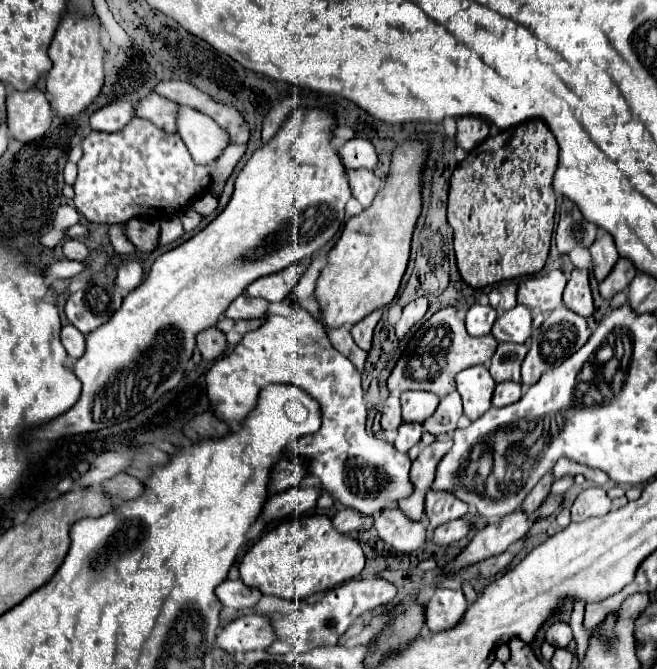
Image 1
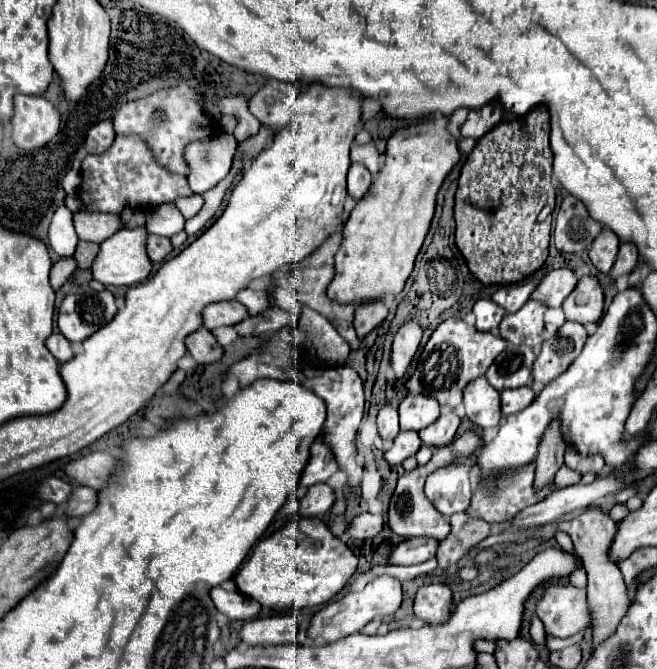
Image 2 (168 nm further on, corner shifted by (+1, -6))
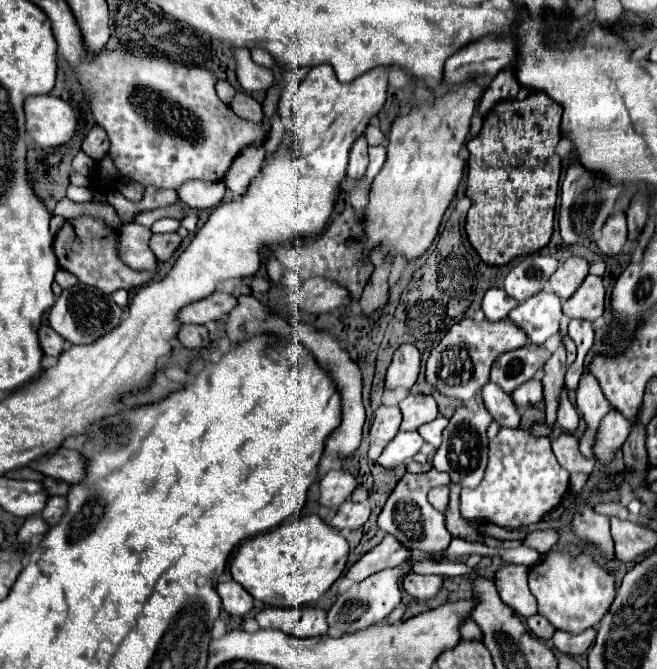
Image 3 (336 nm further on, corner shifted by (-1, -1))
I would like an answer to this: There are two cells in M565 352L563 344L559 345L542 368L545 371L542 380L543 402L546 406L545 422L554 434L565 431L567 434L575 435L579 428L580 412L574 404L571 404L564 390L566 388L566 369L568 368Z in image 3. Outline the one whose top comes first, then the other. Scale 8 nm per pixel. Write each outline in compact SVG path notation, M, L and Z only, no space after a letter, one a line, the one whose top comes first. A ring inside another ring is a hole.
M563 344L559 345L542 368L545 371L545 376L542 380L543 402L546 406L545 422L553 430L554 434L558 434L560 431L560 426L557 425L557 415L561 391L566 388L566 369L568 367L565 361L565 352Z
M565 390L561 391L557 425L560 426L560 431L565 431L567 434L575 435L577 428L579 428L580 412L574 404L571 404L571 401L567 396Z

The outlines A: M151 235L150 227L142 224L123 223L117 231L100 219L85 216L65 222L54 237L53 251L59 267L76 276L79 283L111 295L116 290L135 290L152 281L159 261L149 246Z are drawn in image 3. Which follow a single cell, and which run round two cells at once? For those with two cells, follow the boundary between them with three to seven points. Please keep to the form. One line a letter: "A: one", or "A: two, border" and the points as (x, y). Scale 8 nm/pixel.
A: two, border (118, 231), (115, 242), (115, 253), (118, 257), (135, 270), (155, 271)

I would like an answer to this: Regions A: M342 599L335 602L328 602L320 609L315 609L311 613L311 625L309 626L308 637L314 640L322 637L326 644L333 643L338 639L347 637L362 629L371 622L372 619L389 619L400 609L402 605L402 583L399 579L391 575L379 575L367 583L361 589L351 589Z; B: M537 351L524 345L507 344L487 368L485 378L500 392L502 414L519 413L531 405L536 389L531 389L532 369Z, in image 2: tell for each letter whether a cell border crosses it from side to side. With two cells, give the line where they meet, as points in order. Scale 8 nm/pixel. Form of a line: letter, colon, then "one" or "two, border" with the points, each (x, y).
A: one
B: two, border (528, 384), (525, 383), (515, 388), (504, 388), (500, 392)

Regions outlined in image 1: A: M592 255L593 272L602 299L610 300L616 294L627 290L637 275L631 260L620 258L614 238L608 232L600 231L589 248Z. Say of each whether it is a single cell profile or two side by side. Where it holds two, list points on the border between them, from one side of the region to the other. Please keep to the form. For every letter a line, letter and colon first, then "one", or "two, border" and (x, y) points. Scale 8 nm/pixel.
A: two, border (621, 258), (611, 270), (599, 282)

